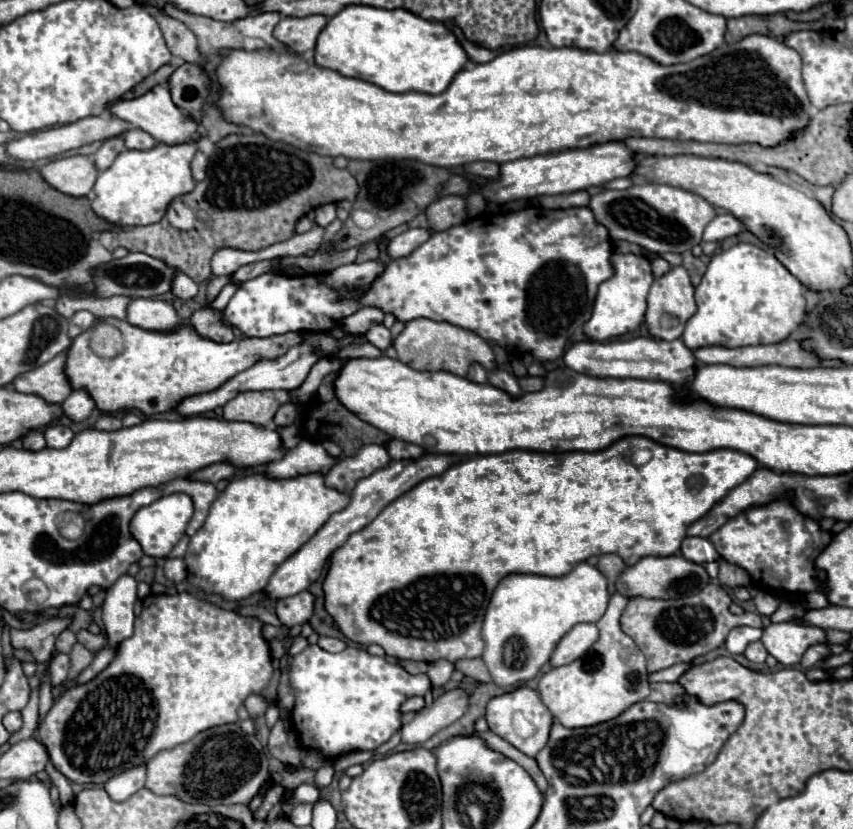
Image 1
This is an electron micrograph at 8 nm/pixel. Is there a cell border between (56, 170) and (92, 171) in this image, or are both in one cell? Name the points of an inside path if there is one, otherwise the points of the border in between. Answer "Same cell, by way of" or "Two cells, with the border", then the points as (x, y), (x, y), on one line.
Same cell, by way of (74, 172)

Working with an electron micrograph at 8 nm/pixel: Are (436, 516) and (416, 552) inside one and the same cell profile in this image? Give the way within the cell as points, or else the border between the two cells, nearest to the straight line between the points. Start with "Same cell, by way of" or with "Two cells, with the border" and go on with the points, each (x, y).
Same cell, by way of (415, 518), (411, 532), (417, 543)

